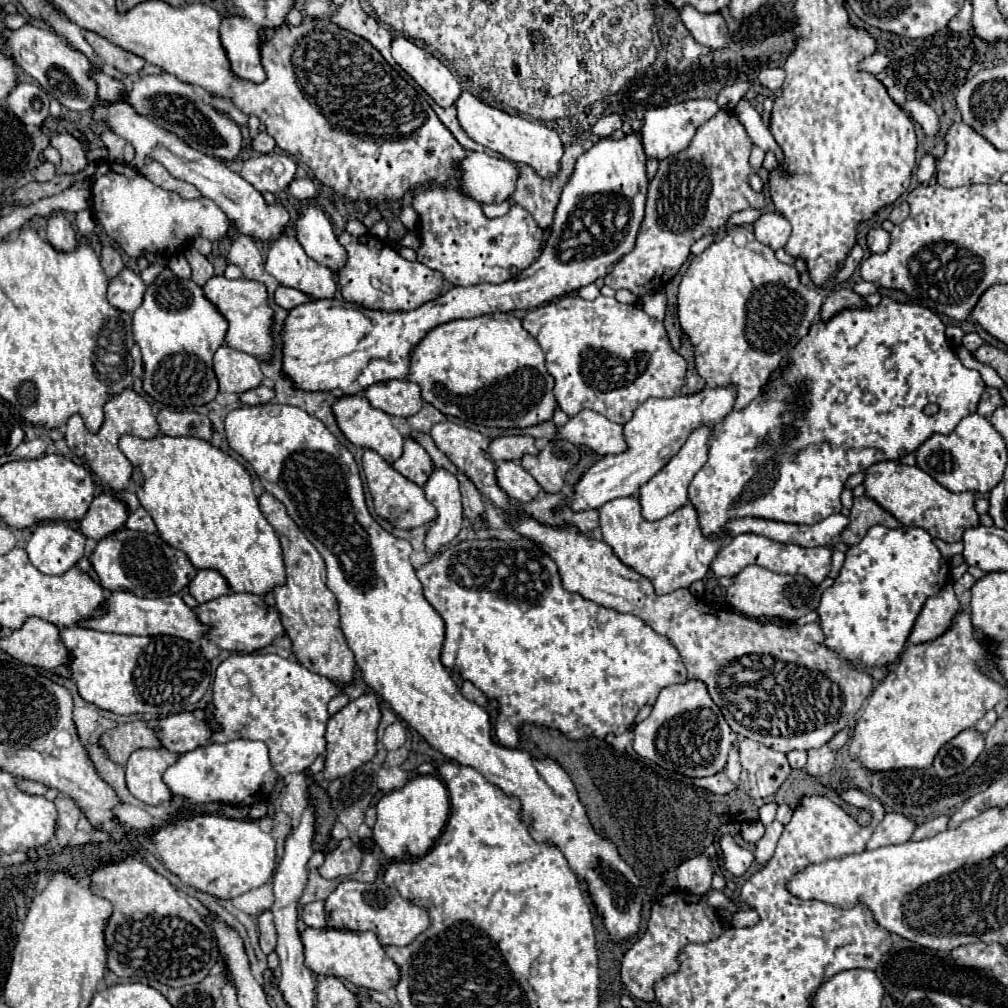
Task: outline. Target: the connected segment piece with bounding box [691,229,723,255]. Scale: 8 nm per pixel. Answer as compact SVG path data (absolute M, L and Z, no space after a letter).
M719 229L717 233L713 233L713 235L707 235L707 237L701 237L699 241L695 241L693 245L691 245L691 255L701 255L713 241L715 241L715 235L719 235L723 229Z

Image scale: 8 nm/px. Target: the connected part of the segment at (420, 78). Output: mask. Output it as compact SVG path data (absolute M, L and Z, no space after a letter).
M405 37L393 39L393 59L439 107L451 107L455 99L459 99L461 85L457 77L437 57L419 49Z

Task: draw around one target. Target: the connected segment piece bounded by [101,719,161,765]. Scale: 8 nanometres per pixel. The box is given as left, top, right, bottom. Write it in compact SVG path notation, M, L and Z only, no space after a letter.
M141 719L119 725L115 729L109 729L101 737L101 745L109 753L111 761L115 761L119 765L125 765L129 755L137 749L143 749L143 747L159 749L161 747L155 731L151 727L147 727L147 723Z

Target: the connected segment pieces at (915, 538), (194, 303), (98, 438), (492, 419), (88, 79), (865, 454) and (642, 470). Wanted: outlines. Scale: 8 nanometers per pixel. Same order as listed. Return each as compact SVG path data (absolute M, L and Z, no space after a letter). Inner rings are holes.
M883 525L871 527L871 529L867 531L867 535L863 537L861 543L849 547L849 551L845 553L845 563L843 563L843 567L841 567L841 573L837 575L835 583L833 583L829 589L823 591L821 605L819 605L819 611L817 611L817 613L819 613L821 629L823 629L823 633L825 633L825 645L827 645L829 649L833 649L835 653L839 653L843 659L853 661L853 663L863 663L863 665L867 665L867 667L871 667L871 665L891 665L891 663L895 663L895 661L899 659L903 647L905 647L905 641L907 641L907 637L909 637L909 631L911 631L911 627L913 627L913 623L915 623L915 619L917 619L917 615L919 615L923 603L927 601L929 595L935 595L941 587L945 587L947 581L949 581L949 561L945 561L945 559L941 557L939 549L937 549L935 543L933 543L933 537L931 537L925 529L921 529L921 527L905 527L905 525L901 525L901 527L897 527L897 529L889 529L889 527L883 527Z
M165 259L165 269L157 275L155 283L147 287L141 307L133 313L133 339L141 347L143 363L145 363L143 389L155 401L173 409L189 409L213 401L219 387L211 361L215 351L225 343L225 333L227 333L227 319L203 295L203 287L199 287L195 281L181 281L169 269L169 261Z
M131 387L121 391L119 395L113 395L103 405L103 411L105 411L105 421L103 421L103 425L101 425L101 429L97 433L89 433L81 417L77 417L77 415L69 417L67 427L65 427L65 441L67 441L69 449L73 449L73 453L81 453L81 461L87 463L89 469L103 483L107 483L115 491L123 491L129 485L133 465L129 463L129 459L123 453L119 453L119 447L117 447L119 437L125 435L125 433L131 433L131 435L149 439L149 437L159 435L159 425L155 421L155 415L153 415L151 405L147 403L147 399L141 397L139 393L135 393Z
M491 313L473 319L457 319L433 327L411 355L409 381L423 387L427 403L445 415L453 415L487 427L529 427L551 419L557 405L553 397L553 377L545 369L545 355L539 343L521 327L511 313Z
M25 25L17 31L5 31L5 37L7 37L7 45L11 47L11 57L15 59L15 63L33 79L37 79L39 85L51 97L55 97L63 107L79 113L99 107L99 95L97 95L93 75L95 71L103 71L103 69L91 63L81 51L67 45L67 41L59 37L55 31L41 29L35 25Z
M881 297L881 303L877 307L869 307L869 309L843 309L837 315L833 315L829 321L817 321L809 327L809 333L795 345L795 349L789 355L789 363L783 367L777 367L769 381L767 387L761 395L757 395L745 409L741 411L731 411L721 425L715 427L713 433L713 441L709 447L709 459L703 465L703 469L693 477L691 485L689 485L689 501L693 503L693 507L699 511L699 525L701 531L705 535L721 535L721 529L725 525L727 519L731 517L763 517L763 519L773 519L773 521L785 521L785 523L807 523L813 525L833 513L841 511L841 491L845 489L845 479L849 479L853 473L865 471L869 465L881 463L881 461L897 461L903 455L915 451L925 439L929 439L933 433L951 433L955 429L955 425L975 413L979 397L985 389L985 383L981 379L981 375L973 369L963 367L963 363L957 359L955 351L951 349L947 337L945 337L945 325L939 319L937 313L933 313L931 309L923 307L923 305L915 305L915 303L897 303L891 297ZM927 403L937 403L939 405L939 413L935 415L925 415L923 409ZM779 427L789 427L789 435L787 439L783 439L783 445L779 445Z
M717 387L703 391L695 395L675 395L671 399L647 399L643 405L637 407L631 421L623 425L623 437L627 441L627 449L617 455L605 455L597 459L579 479L579 483L573 487L573 493L567 497L567 507L571 511L587 511L587 509L599 509L607 501L613 501L617 497L631 497L651 479L655 473L659 473L667 461L683 447L689 433L699 425L715 427L731 409L735 401L735 387Z

